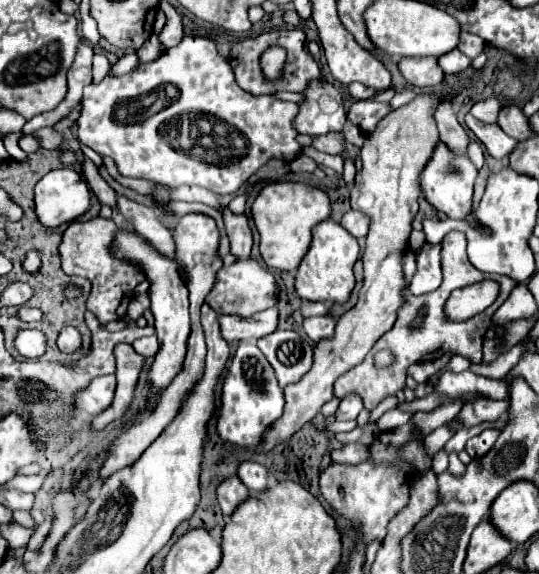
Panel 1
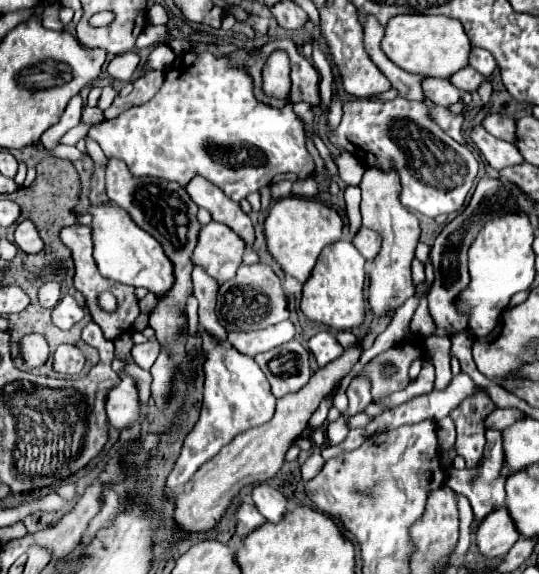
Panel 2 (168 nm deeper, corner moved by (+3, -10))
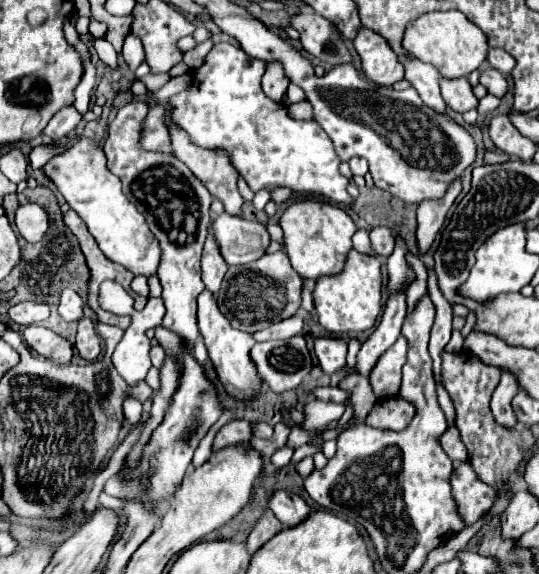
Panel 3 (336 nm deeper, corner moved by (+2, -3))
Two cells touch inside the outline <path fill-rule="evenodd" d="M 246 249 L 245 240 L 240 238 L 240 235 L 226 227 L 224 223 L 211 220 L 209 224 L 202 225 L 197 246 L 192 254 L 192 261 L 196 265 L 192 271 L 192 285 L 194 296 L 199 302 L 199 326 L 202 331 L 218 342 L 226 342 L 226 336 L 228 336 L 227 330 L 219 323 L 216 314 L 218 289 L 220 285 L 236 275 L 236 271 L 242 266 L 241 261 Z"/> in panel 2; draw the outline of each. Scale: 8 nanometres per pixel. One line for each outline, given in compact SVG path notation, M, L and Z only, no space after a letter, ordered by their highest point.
M211 220L202 225L192 261L194 265L204 267L206 274L215 278L220 286L236 275L246 249L245 240L240 235L224 223Z
M195 266L192 271L194 296L199 302L199 326L208 336L218 342L226 342L227 330L219 323L216 314L216 302L219 284L215 278L206 274L204 267Z

